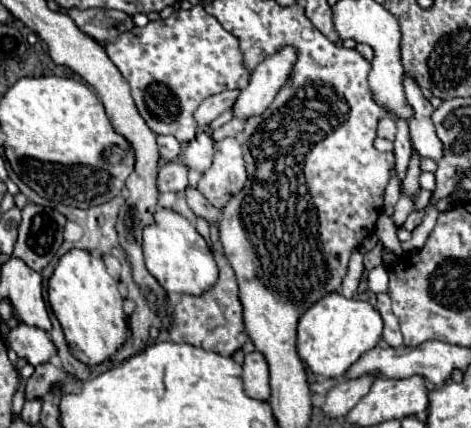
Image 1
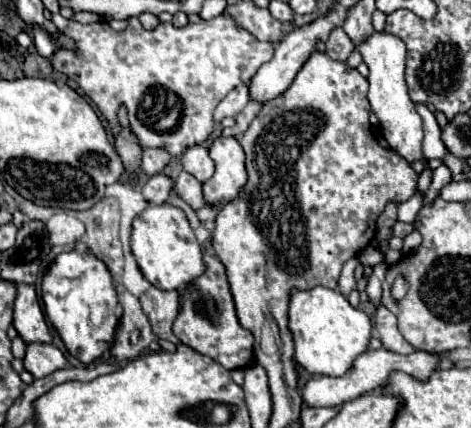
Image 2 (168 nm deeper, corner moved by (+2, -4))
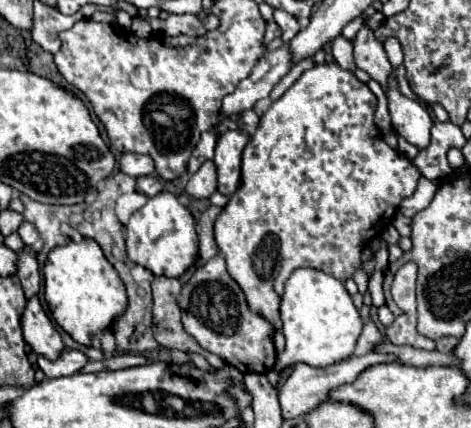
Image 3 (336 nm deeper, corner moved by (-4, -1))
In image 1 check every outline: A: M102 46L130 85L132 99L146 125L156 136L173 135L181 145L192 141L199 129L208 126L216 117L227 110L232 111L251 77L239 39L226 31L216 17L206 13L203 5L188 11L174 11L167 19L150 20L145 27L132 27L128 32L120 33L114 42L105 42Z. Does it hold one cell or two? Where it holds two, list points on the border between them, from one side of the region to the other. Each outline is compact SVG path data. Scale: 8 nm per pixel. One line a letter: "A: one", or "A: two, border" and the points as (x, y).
A: two, border (240, 90), (226, 89), (208, 96), (193, 112), (195, 121), (200, 128)

